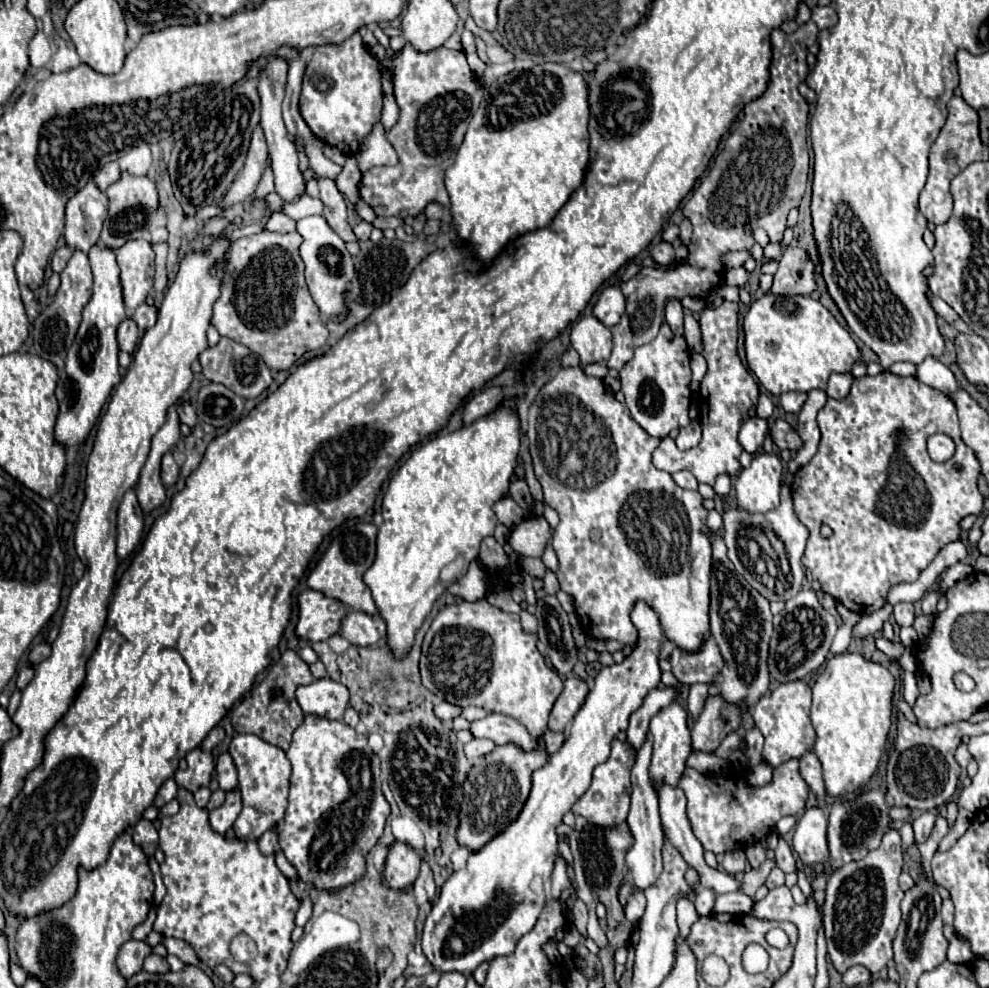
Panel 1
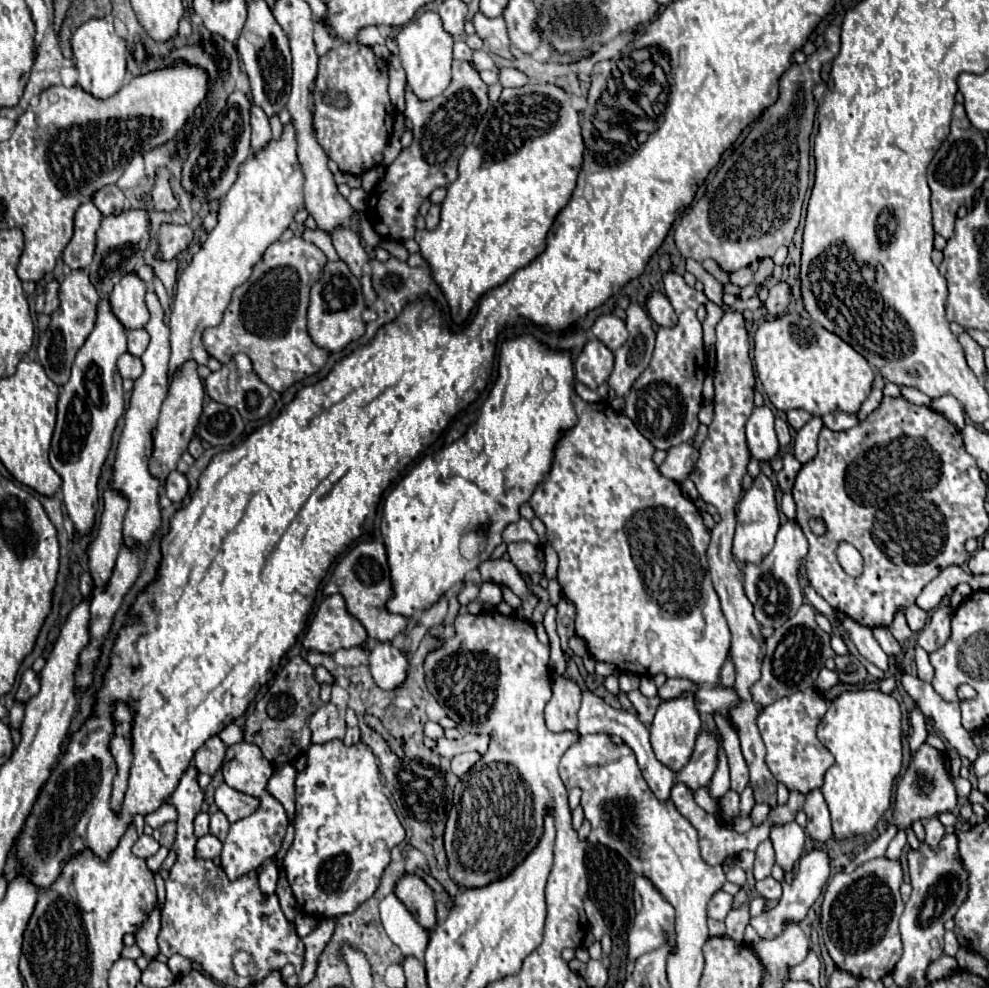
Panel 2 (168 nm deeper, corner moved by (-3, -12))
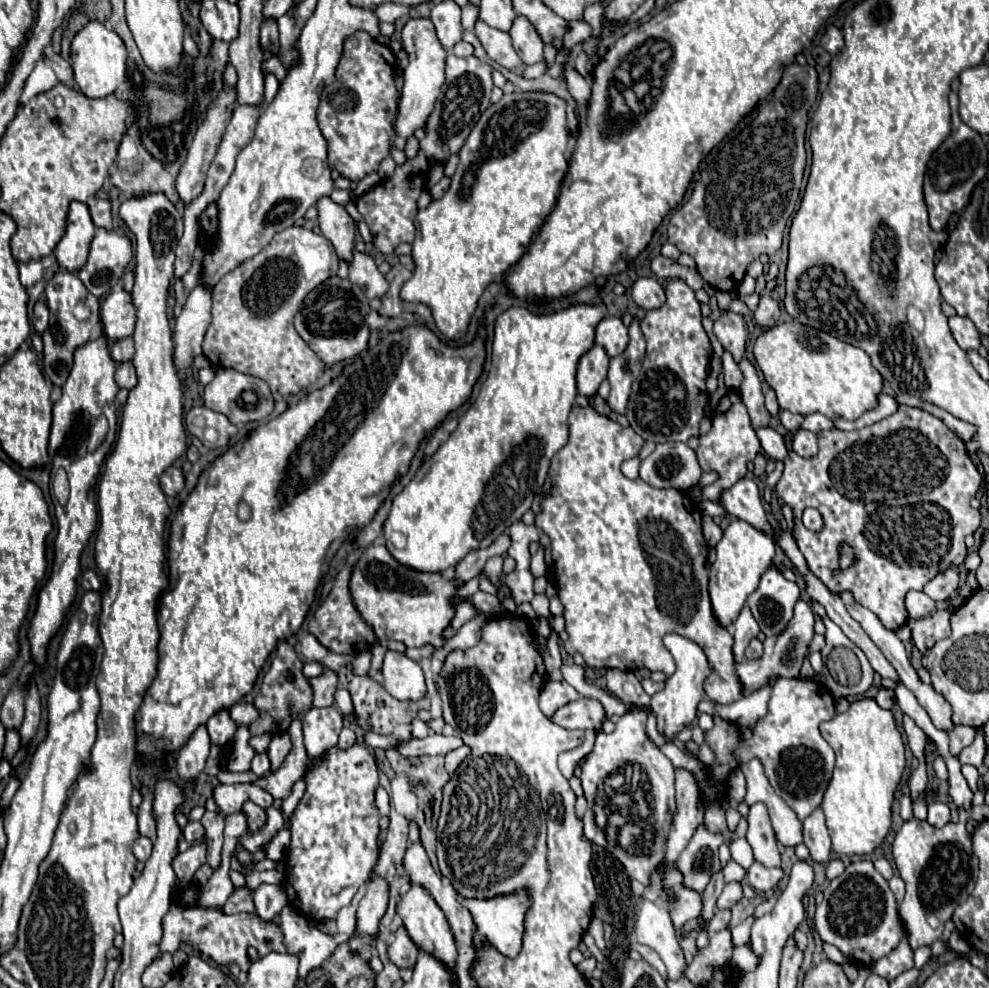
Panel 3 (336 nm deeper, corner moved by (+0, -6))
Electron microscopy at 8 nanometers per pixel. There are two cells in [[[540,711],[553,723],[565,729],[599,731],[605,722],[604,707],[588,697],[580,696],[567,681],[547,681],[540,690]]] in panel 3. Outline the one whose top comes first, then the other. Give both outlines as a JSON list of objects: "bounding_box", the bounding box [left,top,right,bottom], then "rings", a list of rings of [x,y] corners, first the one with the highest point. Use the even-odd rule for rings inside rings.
[{"bounding_box":[538,680,580,718],"rings":[[[553,680],[542,685],[538,705],[540,711],[551,718],[557,709],[577,699],[580,699],[580,693],[567,681]]]},{"bounding_box":[551,696,605,731],"rings":[[[580,696],[577,701],[572,701],[555,711],[551,721],[565,729],[581,729],[599,731],[605,722],[604,707],[588,697]]]}]

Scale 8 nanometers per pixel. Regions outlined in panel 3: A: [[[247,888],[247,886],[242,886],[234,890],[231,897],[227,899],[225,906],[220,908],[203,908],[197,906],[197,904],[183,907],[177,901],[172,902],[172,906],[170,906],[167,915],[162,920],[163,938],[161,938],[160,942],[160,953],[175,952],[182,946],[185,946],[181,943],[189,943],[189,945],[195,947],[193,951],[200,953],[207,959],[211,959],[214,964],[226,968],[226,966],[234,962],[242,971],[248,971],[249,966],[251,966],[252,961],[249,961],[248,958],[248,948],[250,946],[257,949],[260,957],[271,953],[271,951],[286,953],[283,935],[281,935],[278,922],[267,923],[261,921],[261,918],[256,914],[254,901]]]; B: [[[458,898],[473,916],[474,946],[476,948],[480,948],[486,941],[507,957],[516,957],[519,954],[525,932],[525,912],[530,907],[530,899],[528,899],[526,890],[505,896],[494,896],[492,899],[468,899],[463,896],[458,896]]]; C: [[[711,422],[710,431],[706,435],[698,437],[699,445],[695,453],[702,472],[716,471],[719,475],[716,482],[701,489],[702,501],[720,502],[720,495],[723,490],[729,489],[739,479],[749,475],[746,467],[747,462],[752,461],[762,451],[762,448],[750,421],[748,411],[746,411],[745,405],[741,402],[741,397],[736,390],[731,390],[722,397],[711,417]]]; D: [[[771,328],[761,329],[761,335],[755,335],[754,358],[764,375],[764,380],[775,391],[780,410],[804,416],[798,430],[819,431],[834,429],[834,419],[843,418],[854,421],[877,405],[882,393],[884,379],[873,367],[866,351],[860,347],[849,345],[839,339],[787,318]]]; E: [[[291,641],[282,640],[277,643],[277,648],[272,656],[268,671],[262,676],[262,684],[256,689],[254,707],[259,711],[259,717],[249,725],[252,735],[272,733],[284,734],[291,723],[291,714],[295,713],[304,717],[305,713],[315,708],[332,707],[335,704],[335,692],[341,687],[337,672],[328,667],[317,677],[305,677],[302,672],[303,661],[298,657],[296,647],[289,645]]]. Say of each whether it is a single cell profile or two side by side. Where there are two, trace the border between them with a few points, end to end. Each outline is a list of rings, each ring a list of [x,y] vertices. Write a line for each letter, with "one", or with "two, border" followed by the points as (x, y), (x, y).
A: two, border (220, 907), (226, 914), (241, 911), (255, 914)
B: one
C: one
D: two, border (804, 416), (812, 412), (820, 412), (833, 420)
E: two, border (308, 678), (308, 684), (312, 692), (312, 706)

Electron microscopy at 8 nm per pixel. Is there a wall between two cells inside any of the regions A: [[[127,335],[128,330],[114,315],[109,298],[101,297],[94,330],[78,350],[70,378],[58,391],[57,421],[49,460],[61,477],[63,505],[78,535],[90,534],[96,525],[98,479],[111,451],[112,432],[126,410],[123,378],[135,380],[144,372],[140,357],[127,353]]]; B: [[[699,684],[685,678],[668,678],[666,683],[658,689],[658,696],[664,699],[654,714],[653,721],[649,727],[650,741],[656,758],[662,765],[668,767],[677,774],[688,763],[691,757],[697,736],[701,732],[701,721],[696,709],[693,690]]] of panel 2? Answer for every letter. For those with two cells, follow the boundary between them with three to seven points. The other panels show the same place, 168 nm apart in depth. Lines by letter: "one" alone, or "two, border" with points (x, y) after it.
A: two, border (126, 352), (116, 361), (117, 371), (122, 378)
B: two, border (692, 691), (682, 692), (678, 696), (665, 700)

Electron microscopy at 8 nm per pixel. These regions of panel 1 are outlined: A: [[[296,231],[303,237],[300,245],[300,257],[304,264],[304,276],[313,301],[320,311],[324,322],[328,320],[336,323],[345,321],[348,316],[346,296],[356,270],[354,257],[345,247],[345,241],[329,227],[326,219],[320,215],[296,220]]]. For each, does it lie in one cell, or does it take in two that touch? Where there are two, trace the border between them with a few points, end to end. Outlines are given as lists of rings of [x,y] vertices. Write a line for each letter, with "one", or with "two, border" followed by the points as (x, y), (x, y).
A: one

